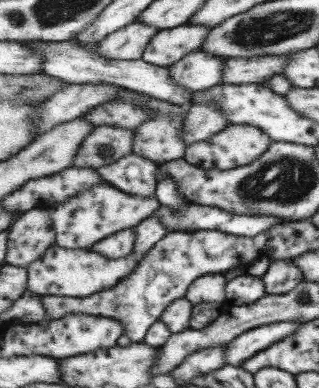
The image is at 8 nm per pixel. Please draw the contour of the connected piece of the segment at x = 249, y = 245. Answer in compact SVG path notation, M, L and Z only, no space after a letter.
M271 229L263 231L256 237L230 235L224 231L200 230L196 232L168 232L147 254L142 255L138 269L121 280L110 290L92 294L84 299L74 297L44 296L46 311L62 319L70 313L86 313L96 317L112 317L124 325L126 335L140 343L147 337L146 333L158 321L166 307L176 299L187 295L192 283L208 273L230 271L234 267L250 267L260 255L265 256L268 241L271 241Z

